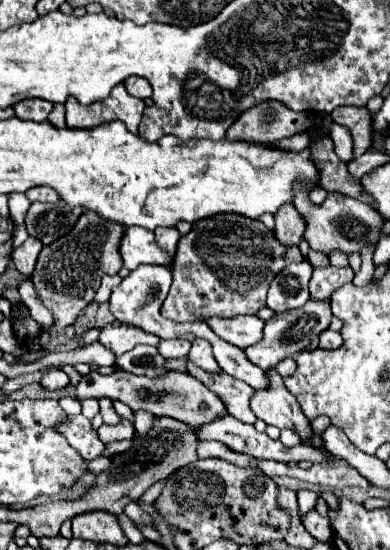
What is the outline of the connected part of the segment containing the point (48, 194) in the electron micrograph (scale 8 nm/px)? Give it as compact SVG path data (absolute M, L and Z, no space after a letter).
M47 187L29 189L25 195L27 195L29 201L49 201L49 203L53 203L53 201L59 199L59 195L57 195L53 189L47 189Z

